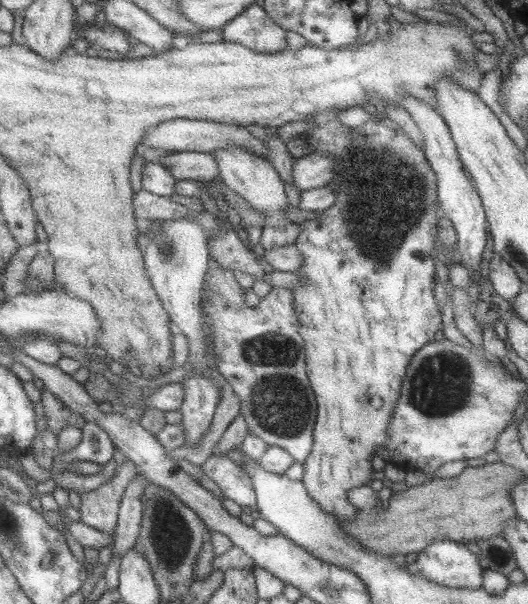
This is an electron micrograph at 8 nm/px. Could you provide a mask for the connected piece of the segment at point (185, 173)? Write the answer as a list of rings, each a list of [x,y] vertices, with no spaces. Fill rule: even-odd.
[[[178,152],[161,159],[163,166],[178,180],[196,180],[208,184],[220,177],[219,165],[212,153]]]

